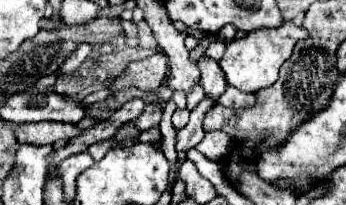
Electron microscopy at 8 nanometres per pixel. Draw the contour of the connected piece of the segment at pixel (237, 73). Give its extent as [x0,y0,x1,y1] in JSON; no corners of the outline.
[220,21,306,93]

